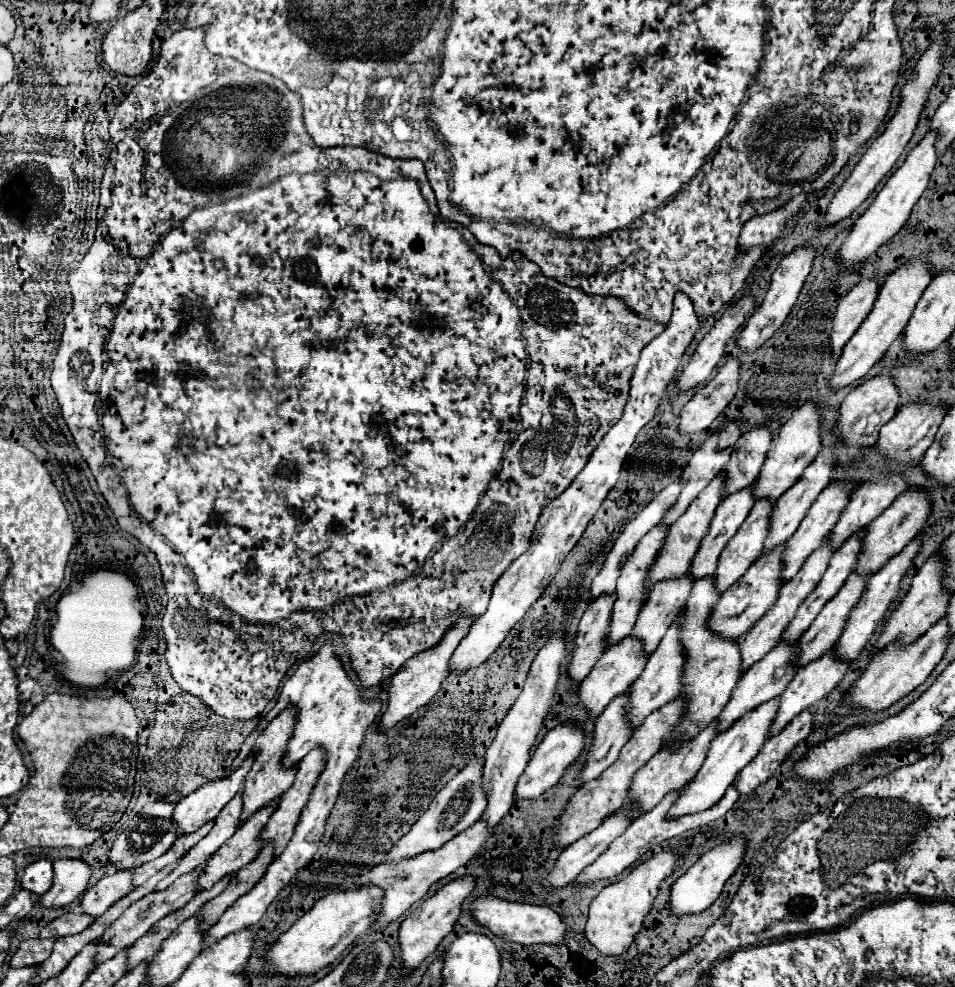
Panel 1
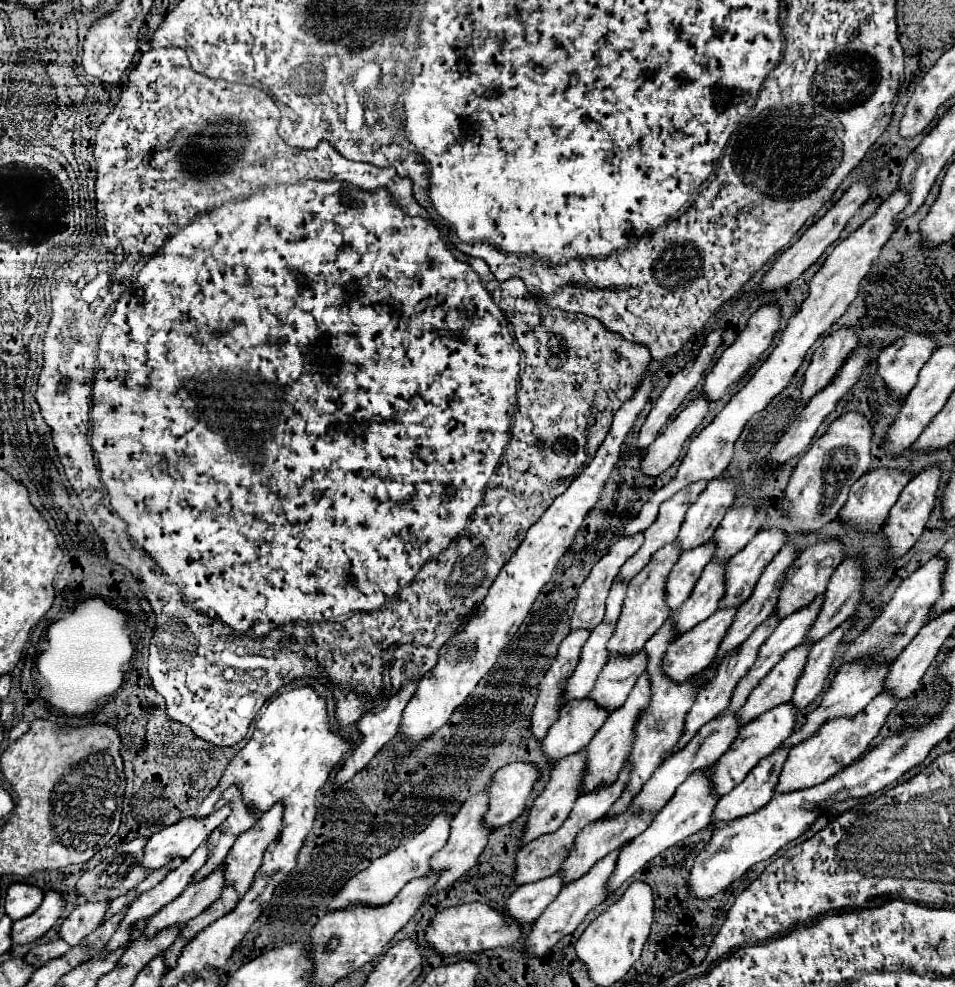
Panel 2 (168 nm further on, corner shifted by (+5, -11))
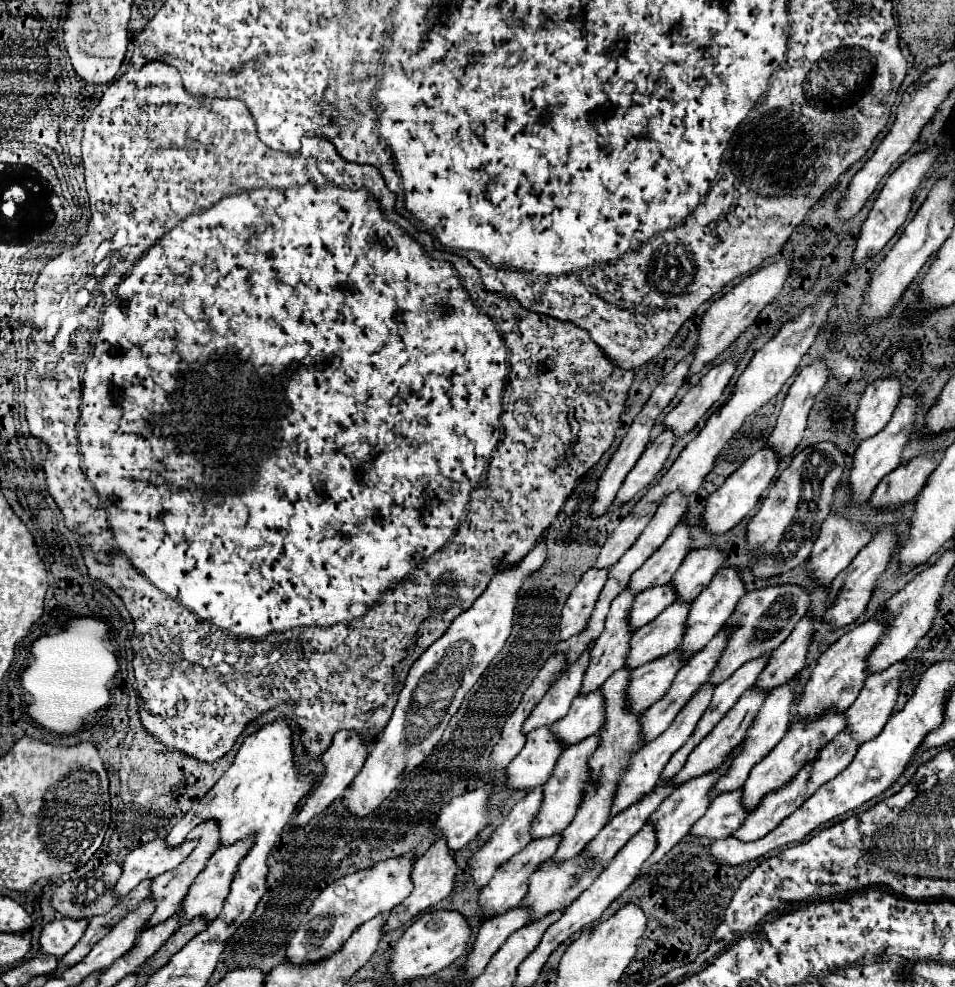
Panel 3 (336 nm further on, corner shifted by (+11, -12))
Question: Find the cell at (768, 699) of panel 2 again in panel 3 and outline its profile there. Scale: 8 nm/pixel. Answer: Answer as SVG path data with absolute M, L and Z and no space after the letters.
M747 689L747 691L741 695L741 699L735 703L735 707L731 707L729 713L713 727L713 731L691 751L691 755L689 755L687 763L683 765L683 769L673 777L673 785L683 785L683 783L687 783L687 781L691 781L691 779L695 779L695 777L699 777L699 775L717 771L717 769L721 767L721 763L725 763L725 759L729 757L729 753L731 753L737 745L741 745L743 735L745 735L745 731L749 729L749 725L753 723L753 717L755 717L755 713L759 711L759 707L763 705L765 697L767 697L767 695L765 695L763 691Z

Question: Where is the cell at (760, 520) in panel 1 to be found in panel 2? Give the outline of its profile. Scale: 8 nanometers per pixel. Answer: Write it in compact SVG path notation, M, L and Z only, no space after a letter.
M711 560L711 564L707 564L699 582L695 584L695 590L689 596L689 600L681 608L677 608L677 612L669 614L669 618L675 618L677 634L691 630L695 624L707 620L707 616L711 616L711 612L719 608L719 600L723 600L725 590L727 564L729 560Z

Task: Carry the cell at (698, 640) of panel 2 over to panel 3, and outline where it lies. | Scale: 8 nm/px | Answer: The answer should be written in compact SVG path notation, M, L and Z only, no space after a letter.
M673 651L657 661L633 669L633 677L629 677L629 689L625 691L633 713L643 713L649 705L659 701L673 683L681 665L683 661L679 653Z

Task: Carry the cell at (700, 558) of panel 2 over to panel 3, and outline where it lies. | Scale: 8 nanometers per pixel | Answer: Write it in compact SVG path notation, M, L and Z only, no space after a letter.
M661 585L661 587L651 587L639 593L633 599L633 613L629 613L629 623L633 625L633 633L653 621L659 613L663 613L673 601L677 599L675 591L671 585Z

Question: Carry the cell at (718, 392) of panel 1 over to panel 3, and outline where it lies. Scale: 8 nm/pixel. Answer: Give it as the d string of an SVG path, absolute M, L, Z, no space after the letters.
M665 431L661 433L655 441L651 441L647 445L647 449L643 451L643 457L637 461L637 465L629 471L629 475L625 477L613 505L621 507L623 503L631 501L641 489L649 487L653 483L653 479L657 477L657 473L663 469L665 459L669 457L671 445L673 445L673 433Z

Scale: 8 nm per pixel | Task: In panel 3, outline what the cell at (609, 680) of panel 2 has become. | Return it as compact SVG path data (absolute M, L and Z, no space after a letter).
M601 691L587 695L577 695L573 699L573 705L569 713L551 725L551 733L559 737L559 743L563 749L567 745L581 743L583 739L595 735L605 721L605 703L601 699Z

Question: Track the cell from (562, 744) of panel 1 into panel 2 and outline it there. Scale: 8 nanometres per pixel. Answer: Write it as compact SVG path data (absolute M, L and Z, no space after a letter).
M513 762L495 772L495 784L489 790L489 812L485 822L493 828L517 820L541 778L541 768L531 762Z

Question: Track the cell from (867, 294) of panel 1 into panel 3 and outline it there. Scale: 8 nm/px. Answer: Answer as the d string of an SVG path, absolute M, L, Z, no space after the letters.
M813 361L809 367L805 367L805 369L797 375L795 383L791 385L791 389L789 389L785 401L783 401L783 407L781 407L781 413L779 413L779 417L777 417L775 429L771 431L771 435L767 437L767 443L765 443L769 449L773 449L773 451L777 453L779 459L791 455L793 449L795 449L795 447L799 445L799 441L803 439L803 431L805 431L805 423L807 423L807 413L809 413L809 409L811 409L811 405L813 405L815 395L823 389L823 385L827 383L827 379L829 379L829 369L825 367L825 361Z

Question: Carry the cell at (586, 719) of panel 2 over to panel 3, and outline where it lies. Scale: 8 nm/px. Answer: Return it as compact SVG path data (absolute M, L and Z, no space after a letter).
M539 727L535 731L531 731L527 735L527 741L525 741L525 747L517 753L517 757L509 763L507 767L507 781L505 785L509 789L535 789L539 785L543 785L547 781L547 777L553 773L553 767L561 755L561 745L559 741L551 735L551 729L549 727Z

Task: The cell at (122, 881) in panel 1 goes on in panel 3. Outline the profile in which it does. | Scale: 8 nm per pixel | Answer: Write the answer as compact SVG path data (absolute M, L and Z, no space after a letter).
M63 917L63 919L55 919L55 921L47 923L39 937L41 953L53 955L53 957L63 957L83 937L85 927L87 927L87 919L73 921L73 919Z

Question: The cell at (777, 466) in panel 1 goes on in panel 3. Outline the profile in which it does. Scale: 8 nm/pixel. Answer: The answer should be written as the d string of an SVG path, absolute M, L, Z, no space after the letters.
M717 549L691 551L673 575L671 585L677 589L679 601L695 601L695 597L709 585L713 575L723 565L723 553Z

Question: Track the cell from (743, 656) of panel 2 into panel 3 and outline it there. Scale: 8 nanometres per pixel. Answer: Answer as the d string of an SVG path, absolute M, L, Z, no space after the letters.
M703 685L693 699L679 711L679 715L675 717L675 721L669 725L667 731L663 731L657 739L649 741L641 753L637 753L637 757L633 757L633 765L629 765L629 773L625 773L625 777L621 777L621 785L617 787L617 797L613 797L613 813L609 819L613 819L617 813L621 813L621 809L627 809L629 805L635 805L645 793L649 793L649 789L653 789L653 785L657 785L661 769L667 765L669 757L689 739L689 735L693 733L697 721L701 719L703 711L707 709L707 705L711 703L711 695L713 695L713 685Z

